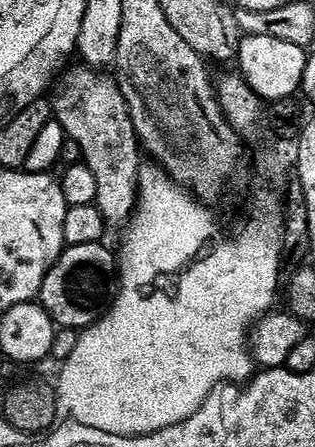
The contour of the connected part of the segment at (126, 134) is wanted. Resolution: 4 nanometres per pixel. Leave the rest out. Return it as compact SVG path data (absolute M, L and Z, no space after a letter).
M85 64L69 70L53 87L52 118L63 126L67 138L80 144L82 162L92 168L92 176L96 176L98 211L111 227L121 227L130 220L138 198L138 133L134 131L130 109L118 87L117 77L110 75L109 78L101 69Z

